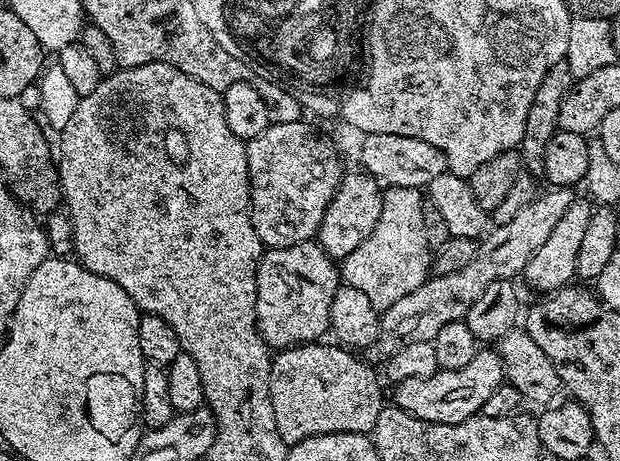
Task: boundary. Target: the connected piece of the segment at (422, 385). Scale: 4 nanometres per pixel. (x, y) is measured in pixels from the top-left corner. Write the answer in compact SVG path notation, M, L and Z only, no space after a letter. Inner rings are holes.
M483 348L468 363L468 367L459 369L439 369L424 379L404 379L393 386L393 404L416 419L424 419L432 423L448 423L455 425L464 419L481 414L488 395L503 384L504 370L502 361L493 348Z

